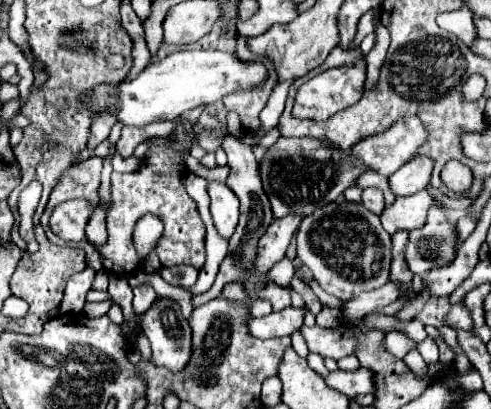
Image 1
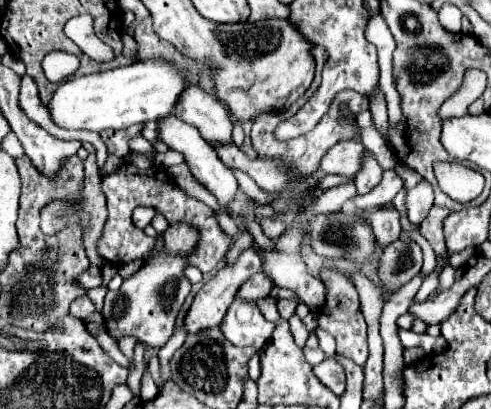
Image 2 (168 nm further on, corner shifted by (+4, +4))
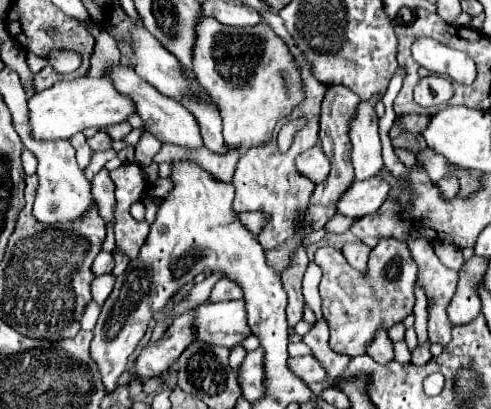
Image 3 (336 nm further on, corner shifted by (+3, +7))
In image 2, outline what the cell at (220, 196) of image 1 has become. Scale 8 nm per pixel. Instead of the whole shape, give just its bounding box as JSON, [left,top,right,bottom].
[158,115,238,209]

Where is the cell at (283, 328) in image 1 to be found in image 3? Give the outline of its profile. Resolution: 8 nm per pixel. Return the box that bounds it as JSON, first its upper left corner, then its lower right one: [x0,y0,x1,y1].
[197,300,253,348]

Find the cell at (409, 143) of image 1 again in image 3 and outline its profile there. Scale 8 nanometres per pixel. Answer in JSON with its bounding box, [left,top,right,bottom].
[295,144,331,184]

